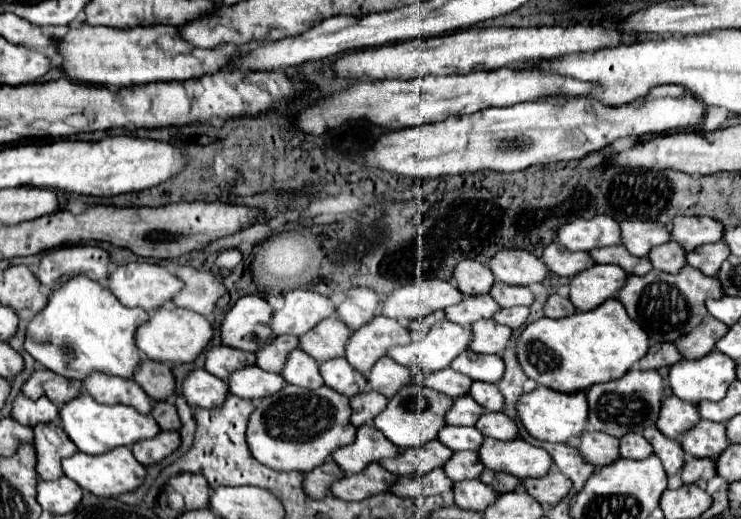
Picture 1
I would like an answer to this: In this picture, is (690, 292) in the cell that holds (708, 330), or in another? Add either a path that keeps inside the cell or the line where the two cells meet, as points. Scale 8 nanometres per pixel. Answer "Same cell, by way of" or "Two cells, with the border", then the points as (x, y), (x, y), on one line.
Two cells, with the border (674, 342), (679, 337), (684, 336), (684, 334), (690, 333), (693, 329), (696, 329), (701, 324), (701, 321), (705, 318), (705, 315), (708, 314)

